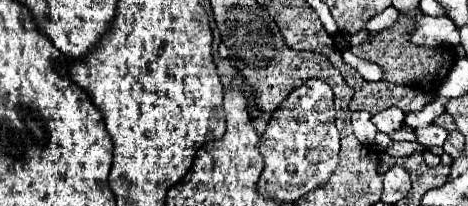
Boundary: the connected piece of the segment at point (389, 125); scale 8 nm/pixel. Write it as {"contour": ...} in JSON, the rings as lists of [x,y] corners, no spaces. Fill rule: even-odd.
{"contour":[[[386,108],[378,114],[374,114],[372,122],[380,132],[392,134],[394,130],[398,130],[402,126],[404,117],[405,114],[399,108]]]}

